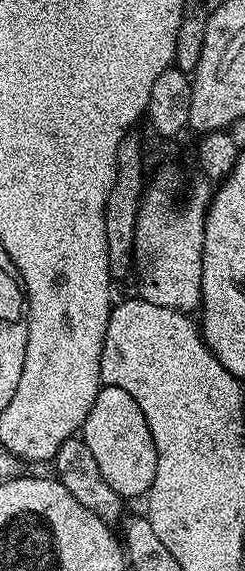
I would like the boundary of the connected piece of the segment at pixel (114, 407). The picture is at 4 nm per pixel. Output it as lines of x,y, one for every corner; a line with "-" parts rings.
113,385
103,386
95,397
94,406
91,407
90,414
80,431
90,449
91,457
102,471
102,479
106,479
106,483
110,483
110,487
114,487
114,491
118,491
125,499
136,497
139,493
140,496
147,494
151,486
148,484
148,473
153,473
152,469
148,469
148,465
152,465
152,457
157,455
154,451
153,436
144,433
144,429
147,428
146,421
136,421
136,413
128,413
128,409
132,409
134,404
136,404
134,399
131,399
123,389

